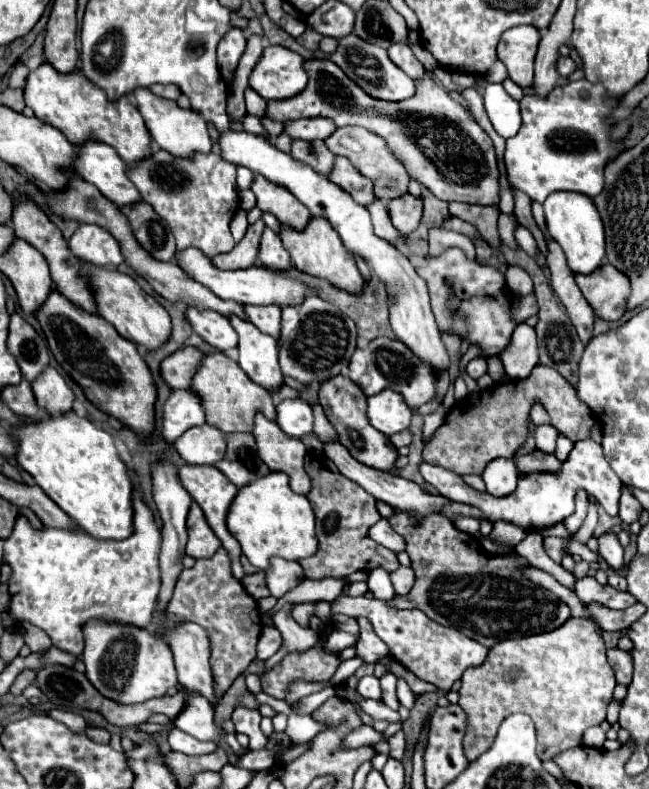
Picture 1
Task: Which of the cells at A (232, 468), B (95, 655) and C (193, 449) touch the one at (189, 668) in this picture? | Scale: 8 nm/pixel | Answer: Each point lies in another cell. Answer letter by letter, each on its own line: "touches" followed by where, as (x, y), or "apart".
A: apart
B: touches (174, 663)
C: apart

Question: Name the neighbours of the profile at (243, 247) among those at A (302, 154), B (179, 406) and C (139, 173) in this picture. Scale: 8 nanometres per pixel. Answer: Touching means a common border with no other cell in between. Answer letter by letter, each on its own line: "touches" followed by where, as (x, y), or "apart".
A: apart
B: apart
C: touches (225, 252)

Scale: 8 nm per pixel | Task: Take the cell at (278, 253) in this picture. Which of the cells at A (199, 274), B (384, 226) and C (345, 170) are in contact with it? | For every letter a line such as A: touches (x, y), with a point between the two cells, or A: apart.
A: touches (274, 269)
B: apart
C: apart

